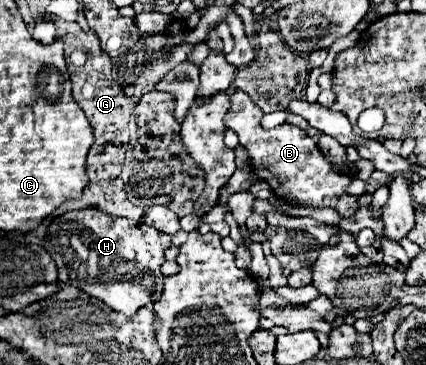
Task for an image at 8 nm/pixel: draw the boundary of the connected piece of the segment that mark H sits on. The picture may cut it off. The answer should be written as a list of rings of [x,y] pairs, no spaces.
[[[97,208],[69,210],[49,222],[43,248],[59,266],[59,282],[81,288],[109,308],[133,316],[137,308],[151,304],[163,290],[163,252],[171,246],[171,236],[147,226],[103,214]]]

